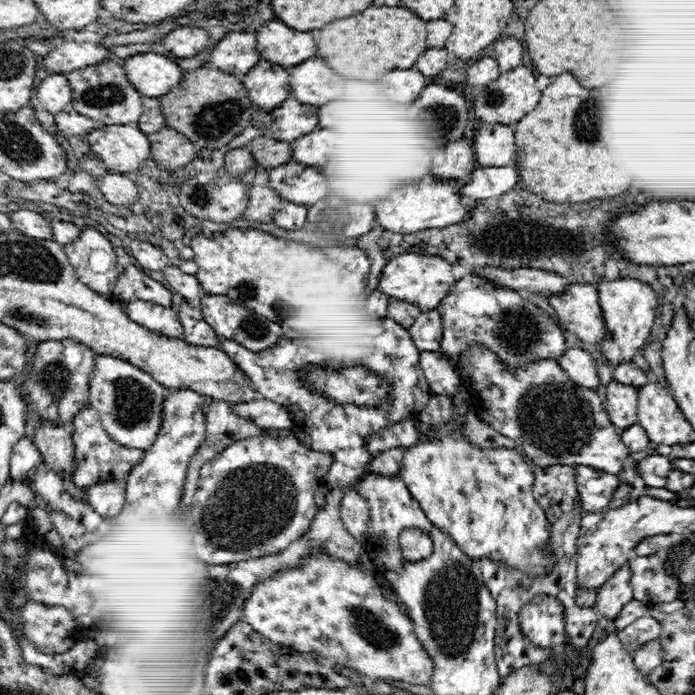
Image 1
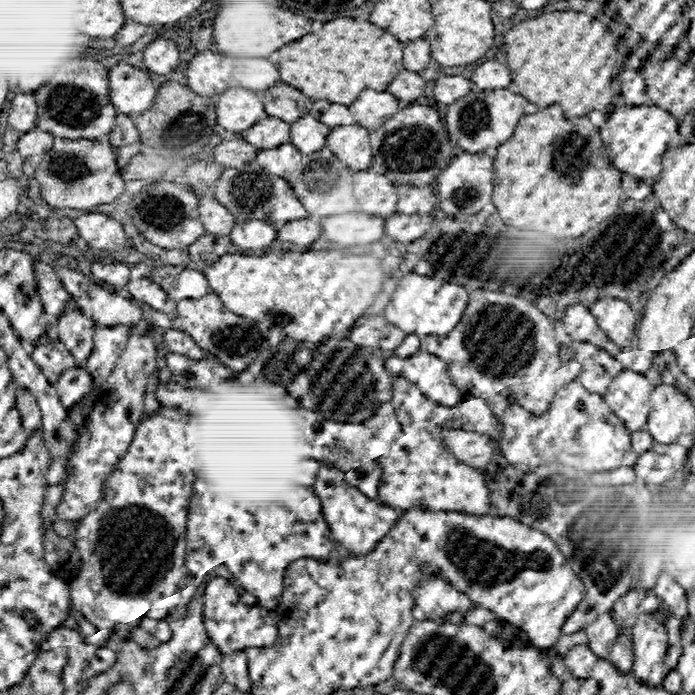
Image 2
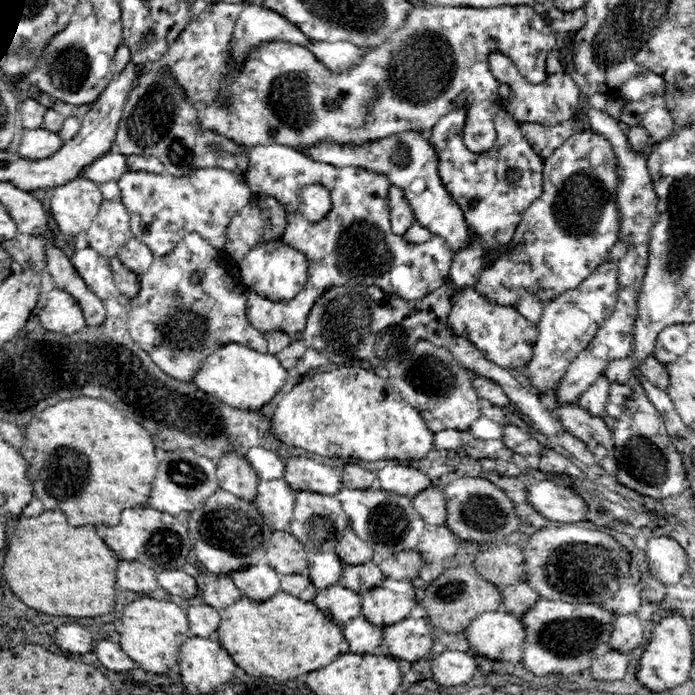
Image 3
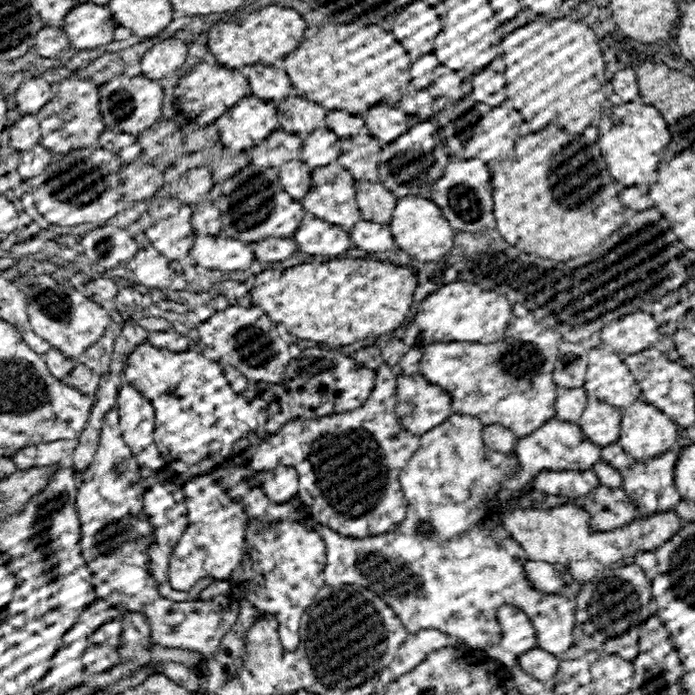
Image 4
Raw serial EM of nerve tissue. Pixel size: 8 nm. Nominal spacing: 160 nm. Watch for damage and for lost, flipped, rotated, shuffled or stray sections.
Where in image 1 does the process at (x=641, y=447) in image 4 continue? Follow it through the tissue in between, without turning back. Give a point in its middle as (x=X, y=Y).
(x=657, y=413)

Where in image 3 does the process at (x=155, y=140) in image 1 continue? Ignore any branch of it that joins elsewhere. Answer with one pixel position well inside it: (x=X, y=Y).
(x=500, y=562)

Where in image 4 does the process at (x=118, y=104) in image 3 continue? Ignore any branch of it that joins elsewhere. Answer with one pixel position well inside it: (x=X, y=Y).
(x=657, y=476)

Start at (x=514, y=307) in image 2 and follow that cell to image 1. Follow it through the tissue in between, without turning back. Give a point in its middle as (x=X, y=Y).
(x=478, y=312)

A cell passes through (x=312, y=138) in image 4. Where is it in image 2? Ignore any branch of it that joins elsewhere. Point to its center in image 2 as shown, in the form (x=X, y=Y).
(x=309, y=135)

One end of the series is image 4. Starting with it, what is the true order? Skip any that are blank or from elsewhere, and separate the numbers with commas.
4, 3, 2, 1

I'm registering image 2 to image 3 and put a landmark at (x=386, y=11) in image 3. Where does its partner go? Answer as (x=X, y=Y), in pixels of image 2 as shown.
(x=418, y=673)

